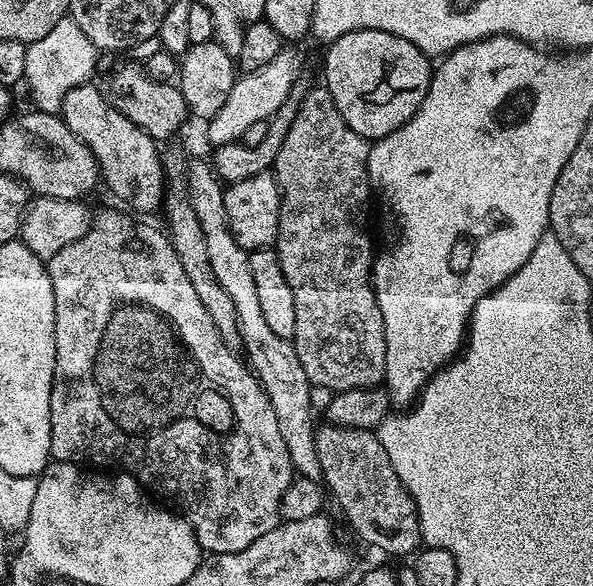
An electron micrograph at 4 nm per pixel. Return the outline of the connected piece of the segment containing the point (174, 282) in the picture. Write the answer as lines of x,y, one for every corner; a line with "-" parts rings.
100,211
97,215
95,212
88,232
78,237
78,241
54,253
54,257
46,263
50,285
54,285
56,342
56,364
50,393
51,458
58,463
91,465
96,469
116,468
129,475
135,475
141,487
157,496
165,495
176,502
175,510
183,515
194,529
194,537
201,552
209,556
238,553
246,549
246,545
254,545
254,541
258,541
262,533
270,533
270,529
274,529
282,521
280,502
286,489
290,489
294,478
290,452
286,449
285,439
278,429
274,409
263,385
250,370
249,364
222,341
210,313
206,313
202,301
198,301
198,293
194,285
190,285
190,277
186,277
186,269
182,269
182,261
178,261
178,253
174,253
174,245
169,241
167,234
161,228
159,231
148,223
131,219
136,218
131,214
128,215
123,215
120,211

